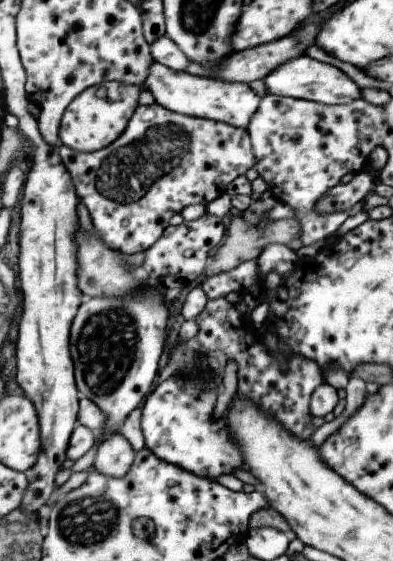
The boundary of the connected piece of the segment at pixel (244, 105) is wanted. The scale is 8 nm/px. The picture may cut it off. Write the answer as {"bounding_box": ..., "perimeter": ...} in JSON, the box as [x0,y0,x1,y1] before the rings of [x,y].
{"bounding_box":[143,60,262,128],"perimeter":[[[155,60],[150,66],[149,74],[143,86],[153,94],[155,102],[167,110],[192,117],[213,119],[243,128],[247,128],[262,99],[255,94],[247,83],[234,83],[195,76],[183,71],[174,71]]]}

